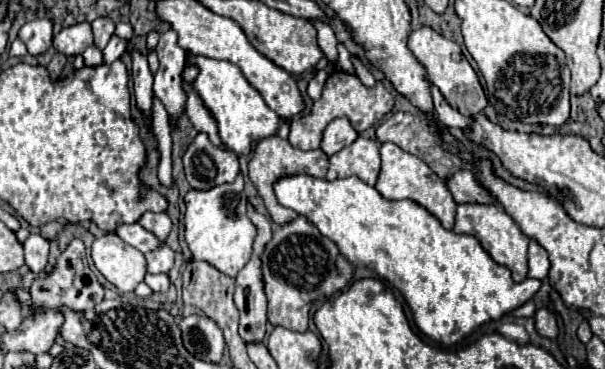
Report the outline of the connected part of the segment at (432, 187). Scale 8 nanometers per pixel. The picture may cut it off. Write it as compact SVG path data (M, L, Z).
M382 143L380 147L380 157L382 157L382 171L378 177L378 183L374 185L382 197L400 201L400 199L414 199L422 207L426 207L440 223L444 229L454 227L454 217L456 217L456 201L452 199L452 193L446 185L444 179L440 179L420 157L402 151L394 143Z

